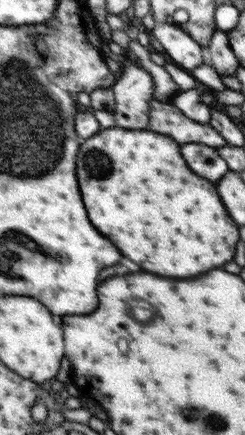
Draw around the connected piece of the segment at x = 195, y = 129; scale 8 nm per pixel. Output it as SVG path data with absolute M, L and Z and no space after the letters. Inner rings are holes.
M149 100L149 130L161 132L163 136L173 136L177 144L205 144L216 149L227 145L224 138L208 124L185 118L176 105L169 106L158 100Z

